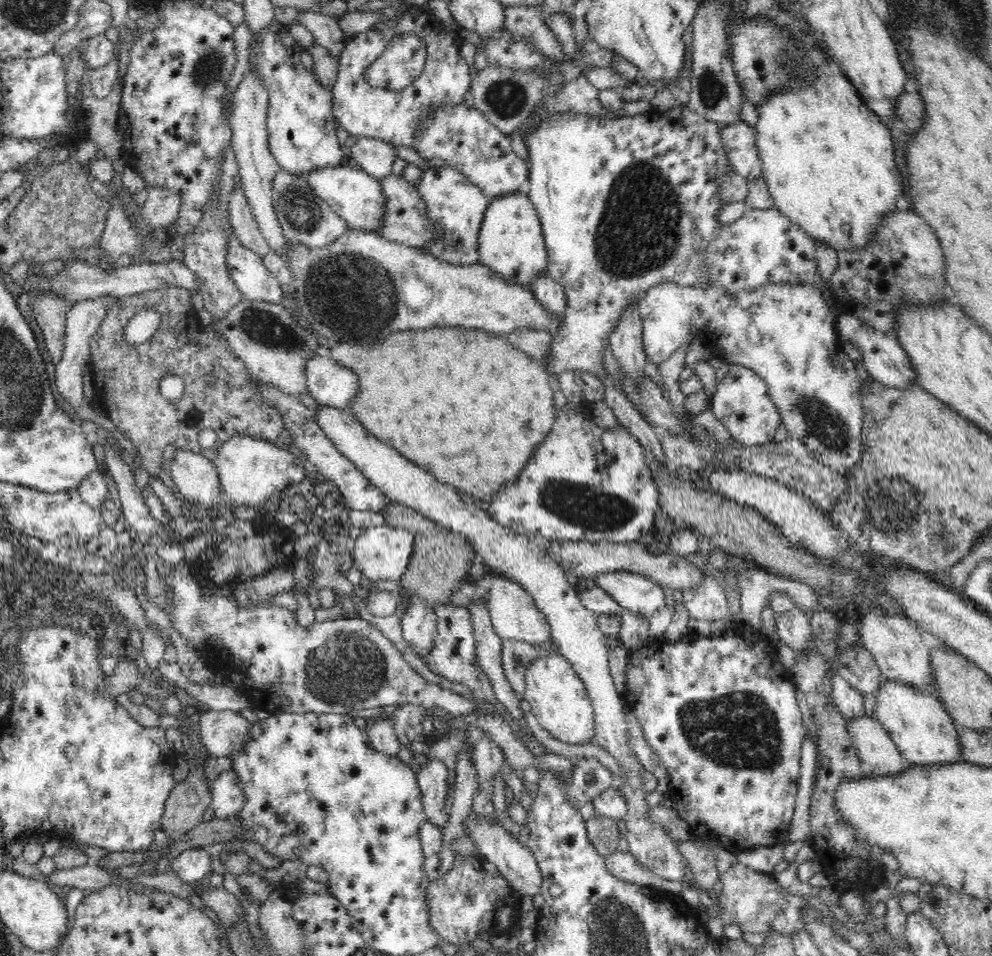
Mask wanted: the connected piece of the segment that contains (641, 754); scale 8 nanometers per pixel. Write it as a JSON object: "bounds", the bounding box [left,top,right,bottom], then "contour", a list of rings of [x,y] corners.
{"bounds":[625,702,670,795],"contour":[[[628,702],[625,705],[625,713],[634,752],[636,752],[636,756],[640,760],[640,764],[644,766],[644,770],[650,772],[658,780],[658,787],[655,788],[655,792],[666,795],[667,787],[670,786],[670,775],[666,771],[666,766],[662,764],[658,754],[653,752],[648,743],[646,743],[642,727],[640,727],[640,723],[638,723],[638,719],[636,719]]]}

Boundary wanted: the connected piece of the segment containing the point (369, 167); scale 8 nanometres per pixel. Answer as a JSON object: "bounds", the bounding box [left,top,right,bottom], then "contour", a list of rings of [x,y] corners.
{"bounds":[350,137,396,179],"contour":[[[370,137],[351,139],[350,163],[376,179],[391,174],[396,153],[394,145]]]}

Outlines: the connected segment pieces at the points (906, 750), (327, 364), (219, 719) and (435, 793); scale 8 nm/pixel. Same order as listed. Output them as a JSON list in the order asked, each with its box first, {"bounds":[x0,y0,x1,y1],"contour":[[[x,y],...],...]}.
[{"bounds":[874,679,962,766],"contour":[[[890,679],[884,681],[874,694],[876,721],[880,722],[886,733],[890,735],[904,761],[912,765],[936,766],[936,764],[954,764],[962,760],[956,723],[946,713],[938,697]]]},{"bounds":[306,352,358,408],"contour":[[[316,352],[317,356],[312,358],[306,368],[306,386],[311,397],[316,400],[319,406],[330,408],[351,408],[354,396],[358,394],[358,375],[350,368],[338,365],[332,358],[324,358]]]},{"bounds":[200,709,250,757],"contour":[[[208,709],[200,715],[200,736],[210,757],[230,757],[246,748],[250,723],[239,712]]]},{"bounds":[415,759,449,834],"contour":[[[438,759],[428,760],[428,764],[420,766],[418,774],[415,774],[418,787],[422,791],[426,820],[438,825],[442,834],[444,825],[449,819],[449,814],[444,809],[447,795],[447,777],[448,769]]]}]

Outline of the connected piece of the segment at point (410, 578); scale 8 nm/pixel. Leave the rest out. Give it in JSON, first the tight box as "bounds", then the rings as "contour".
{"bounds":[382,504,479,607],"contour":[[[388,504],[382,513],[388,525],[407,530],[414,539],[412,556],[399,583],[409,595],[422,600],[426,607],[445,605],[462,582],[468,580],[470,568],[479,560],[474,546],[463,534],[455,533],[408,506]]]}

